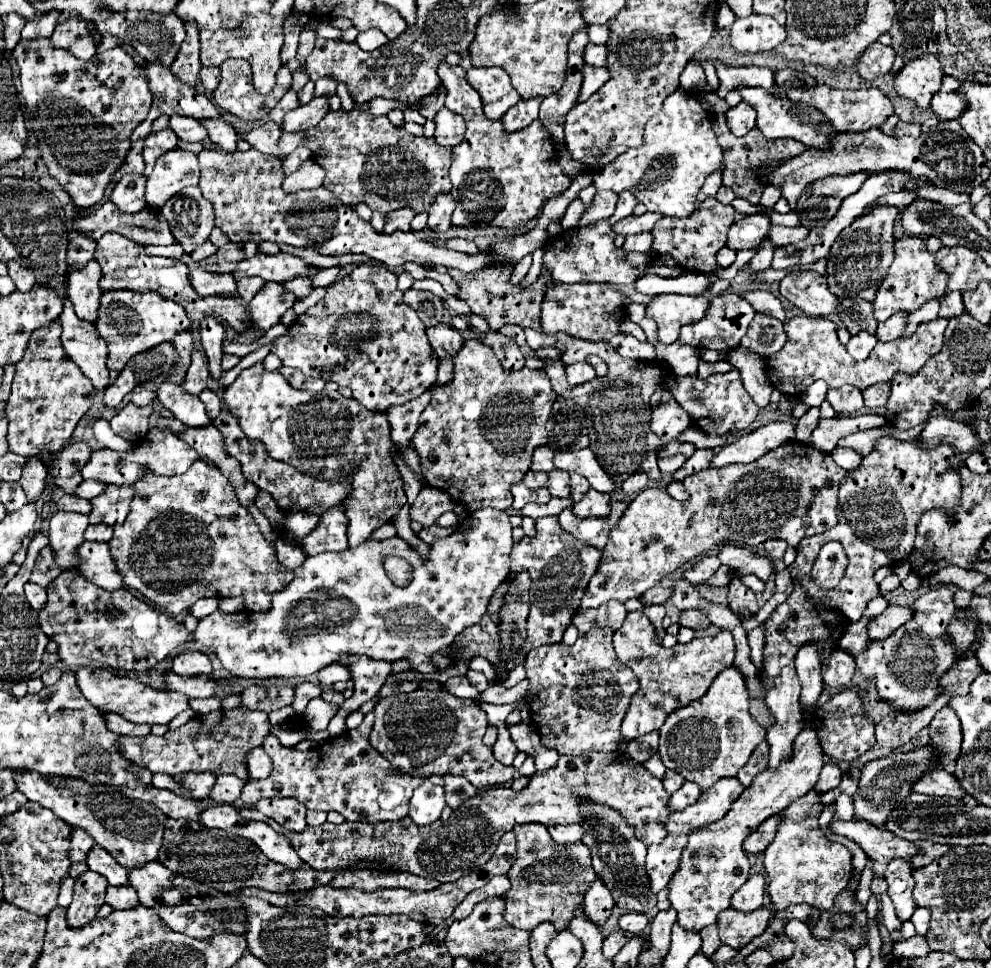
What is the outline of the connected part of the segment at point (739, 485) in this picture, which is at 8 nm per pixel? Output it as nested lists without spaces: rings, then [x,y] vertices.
[[[788,442],[780,448],[768,452],[764,458],[752,464],[730,464],[726,468],[706,468],[684,480],[686,490],[690,492],[688,502],[676,502],[664,488],[650,486],[640,492],[624,512],[624,516],[610,530],[608,542],[596,574],[592,576],[588,590],[582,598],[578,612],[586,608],[596,608],[610,598],[626,602],[638,598],[648,588],[656,586],[664,576],[672,574],[684,562],[704,556],[720,544],[744,544],[760,546],[770,538],[786,540],[788,546],[798,546],[802,538],[822,534],[836,526],[836,506],[838,506],[838,486],[846,476],[846,470],[840,468],[830,454],[812,448],[802,442]]]

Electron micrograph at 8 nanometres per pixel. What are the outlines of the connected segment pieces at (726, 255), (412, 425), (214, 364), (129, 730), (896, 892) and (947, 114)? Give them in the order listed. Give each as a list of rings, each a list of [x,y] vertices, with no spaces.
[[[724,246],[724,248],[718,252],[718,256],[716,256],[720,268],[728,268],[728,266],[735,261],[735,258],[736,251],[730,250],[730,248],[726,248],[726,246]]]
[[[424,392],[422,396],[418,396],[408,404],[400,404],[384,410],[388,422],[392,422],[392,442],[396,446],[406,448],[410,444],[414,432],[418,430],[418,418],[422,410],[428,406],[428,402],[430,402],[430,392]]]
[[[204,318],[200,322],[200,338],[202,338],[202,348],[208,356],[208,364],[210,364],[210,374],[212,380],[218,382],[218,378],[224,374],[220,370],[220,360],[222,360],[222,342],[226,338],[226,328],[222,324],[222,320],[218,318]]]
[[[116,714],[106,716],[106,726],[110,732],[122,734],[122,736],[146,736],[150,732],[148,724],[128,724],[128,720]]]
[[[892,860],[884,872],[884,878],[888,882],[888,896],[892,898],[894,906],[896,906],[896,916],[898,920],[906,922],[912,918],[912,912],[918,908],[914,904],[912,898],[912,888],[914,888],[914,880],[912,880],[912,868],[906,860]]]
[[[944,76],[940,92],[932,98],[932,112],[942,120],[956,120],[960,118],[960,112],[968,108],[968,100],[964,96],[956,94],[956,88],[960,88],[960,82],[952,76]]]

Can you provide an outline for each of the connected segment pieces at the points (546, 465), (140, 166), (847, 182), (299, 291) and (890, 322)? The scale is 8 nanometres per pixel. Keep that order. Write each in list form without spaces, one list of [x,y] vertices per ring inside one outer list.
[[[542,446],[542,448],[536,448],[534,456],[532,456],[532,466],[530,470],[534,472],[552,472],[554,470],[554,464],[552,464],[552,456],[554,456],[554,450],[550,446]]]
[[[138,138],[134,144],[132,144],[132,150],[128,154],[128,160],[126,160],[126,166],[124,170],[118,170],[116,176],[114,176],[114,182],[110,182],[106,194],[112,194],[112,188],[116,186],[116,182],[122,178],[122,174],[142,174],[144,172],[144,158],[142,158],[142,148],[144,148],[144,138]]]
[[[868,172],[848,174],[848,176],[828,176],[824,180],[814,180],[808,184],[812,196],[836,196],[836,198],[848,198],[854,194],[862,182],[868,178]]]
[[[314,268],[312,270],[312,276],[306,276],[306,278],[296,278],[296,280],[292,280],[292,282],[288,282],[288,288],[298,296],[298,298],[304,298],[304,296],[308,296],[310,292],[312,292],[312,286],[310,286],[310,280],[314,278],[314,274],[318,272],[318,268]]]
[[[898,312],[892,318],[888,318],[886,322],[878,322],[878,330],[876,330],[876,338],[880,342],[890,342],[902,336],[904,326],[906,326],[906,312]]]

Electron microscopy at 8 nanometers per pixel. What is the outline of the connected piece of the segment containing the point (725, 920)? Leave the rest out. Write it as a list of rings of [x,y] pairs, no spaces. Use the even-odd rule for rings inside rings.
[[[758,908],[754,912],[738,912],[738,910],[724,910],[718,916],[718,936],[722,944],[730,948],[744,948],[752,938],[760,936],[770,920],[770,910]]]

